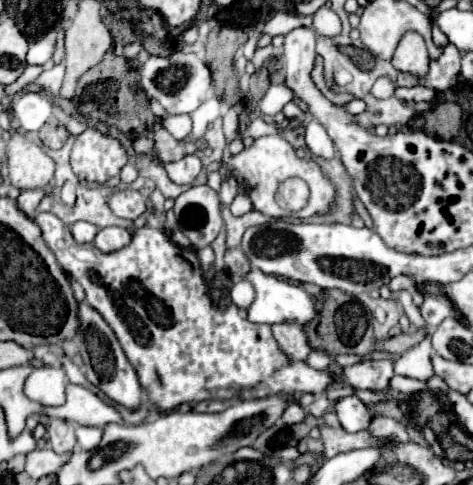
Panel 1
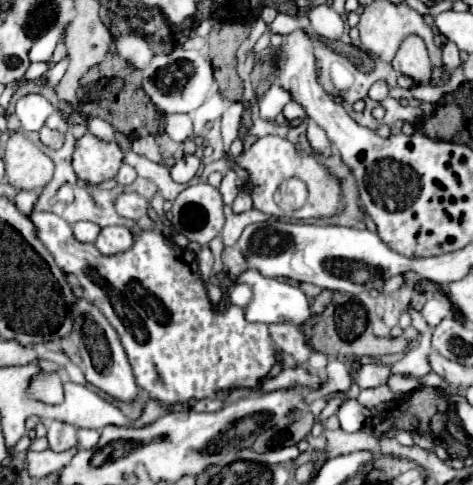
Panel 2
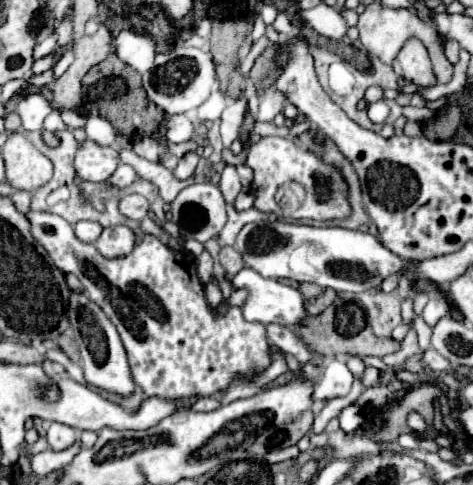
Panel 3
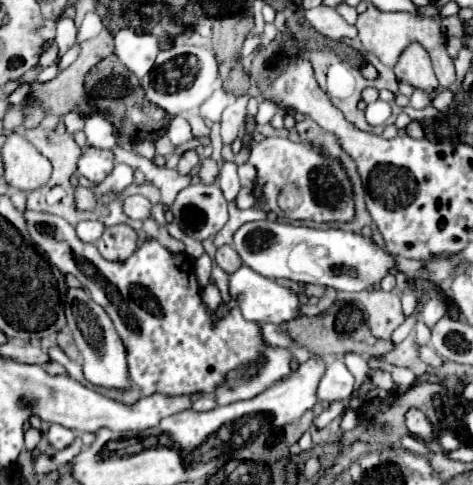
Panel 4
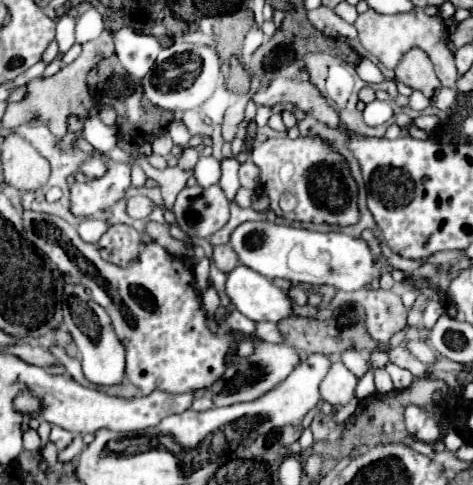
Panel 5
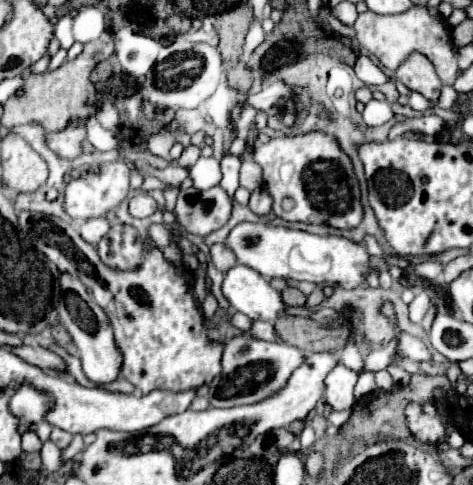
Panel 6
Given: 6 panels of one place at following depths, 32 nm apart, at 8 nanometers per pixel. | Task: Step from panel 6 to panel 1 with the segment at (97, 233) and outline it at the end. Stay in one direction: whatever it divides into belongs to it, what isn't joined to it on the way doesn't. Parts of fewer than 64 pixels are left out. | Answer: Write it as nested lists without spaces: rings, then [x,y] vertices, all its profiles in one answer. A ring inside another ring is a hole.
[[[76,222],[72,224],[72,236],[76,242],[92,242],[96,238],[96,232],[98,232],[98,226],[90,224],[90,222]]]

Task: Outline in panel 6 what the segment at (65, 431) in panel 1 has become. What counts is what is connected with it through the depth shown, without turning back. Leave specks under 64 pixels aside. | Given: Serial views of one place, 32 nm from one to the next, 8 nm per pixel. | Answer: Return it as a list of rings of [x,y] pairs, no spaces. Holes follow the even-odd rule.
[[[54,428],[50,440],[52,440],[60,450],[64,450],[64,448],[72,442],[72,434],[70,434],[70,432],[64,432],[64,430],[60,430],[60,428]]]

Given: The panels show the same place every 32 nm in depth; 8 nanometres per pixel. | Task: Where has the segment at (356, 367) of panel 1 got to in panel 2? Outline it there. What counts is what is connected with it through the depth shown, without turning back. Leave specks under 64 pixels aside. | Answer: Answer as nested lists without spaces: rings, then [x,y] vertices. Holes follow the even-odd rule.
[[[364,364],[358,372],[352,372],[352,378],[360,388],[374,388],[374,386],[386,384],[388,376],[390,376],[390,366]]]

